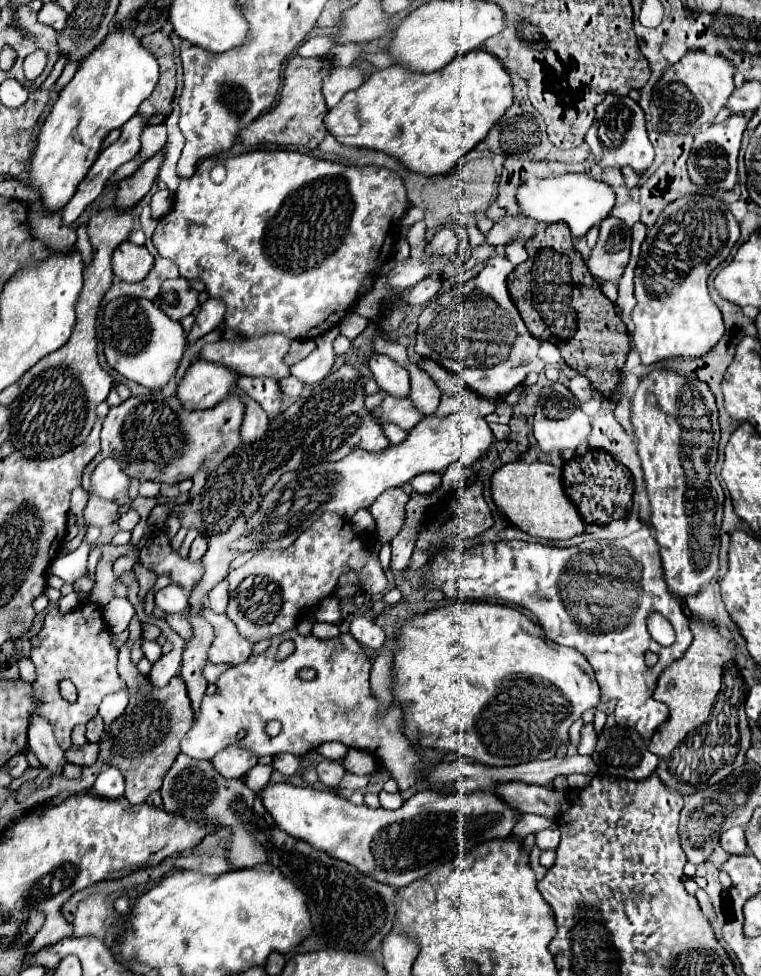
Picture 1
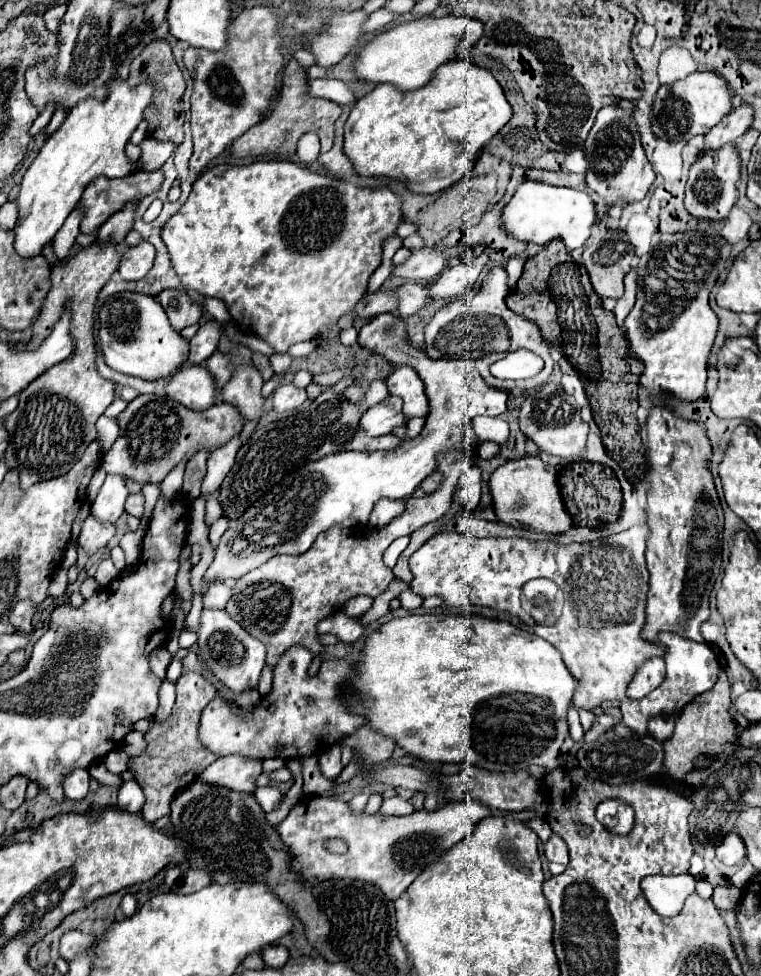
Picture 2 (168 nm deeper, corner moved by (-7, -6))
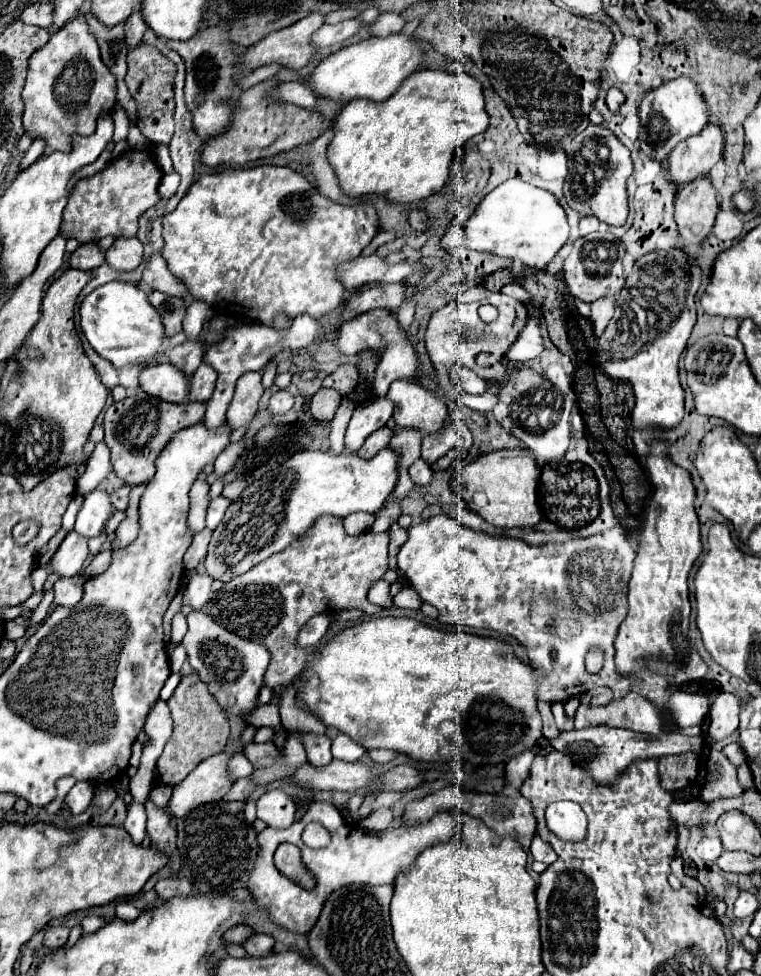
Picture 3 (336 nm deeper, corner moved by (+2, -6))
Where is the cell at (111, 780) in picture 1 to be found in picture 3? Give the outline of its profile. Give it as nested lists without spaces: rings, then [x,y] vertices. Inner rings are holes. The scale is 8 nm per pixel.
[[[131,801],[127,805],[127,819],[123,823],[127,833],[133,837],[135,843],[141,843],[145,837],[145,807],[139,801]]]

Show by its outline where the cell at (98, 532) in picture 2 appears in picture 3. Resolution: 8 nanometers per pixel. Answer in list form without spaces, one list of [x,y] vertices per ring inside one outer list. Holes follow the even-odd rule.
[[[71,531],[59,545],[57,553],[51,559],[53,573],[59,573],[61,577],[75,577],[79,575],[89,551],[87,551],[87,537]]]

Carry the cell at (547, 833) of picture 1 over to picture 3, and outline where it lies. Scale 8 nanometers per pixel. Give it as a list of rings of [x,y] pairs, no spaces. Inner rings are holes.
[[[535,837],[535,839],[531,841],[529,851],[531,851],[531,857],[533,857],[535,861],[543,861],[543,863],[547,863],[547,865],[555,863],[555,859],[557,859],[557,853],[553,851],[553,847],[551,847],[549,843],[545,843],[543,839],[539,839],[539,837]]]

